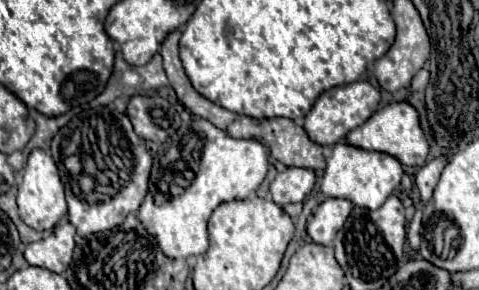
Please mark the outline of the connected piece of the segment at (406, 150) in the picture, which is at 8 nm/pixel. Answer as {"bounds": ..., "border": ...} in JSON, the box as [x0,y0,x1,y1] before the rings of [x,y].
{"bounds":[345,102,429,166],"border":[[[405,102],[391,104],[391,106],[385,106],[383,110],[375,112],[363,126],[349,132],[349,136],[345,138],[345,144],[361,148],[361,150],[389,154],[405,166],[423,166],[425,158],[429,154],[429,144],[427,144],[423,130],[419,126],[417,112],[411,104],[405,104]]]}

